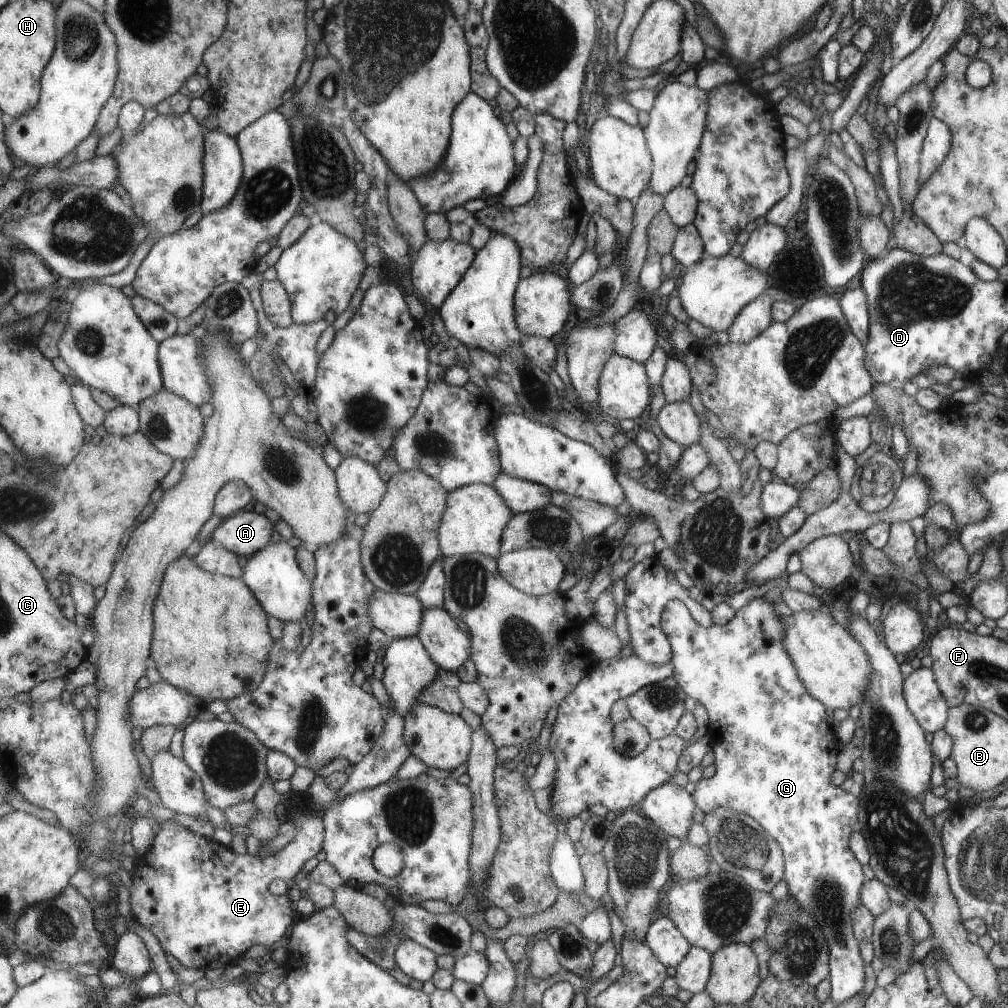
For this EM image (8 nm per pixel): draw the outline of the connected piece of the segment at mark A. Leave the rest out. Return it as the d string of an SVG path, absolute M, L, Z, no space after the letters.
M239 510L223 519L214 529L212 537L230 552L247 560L271 542L274 526L267 516Z

